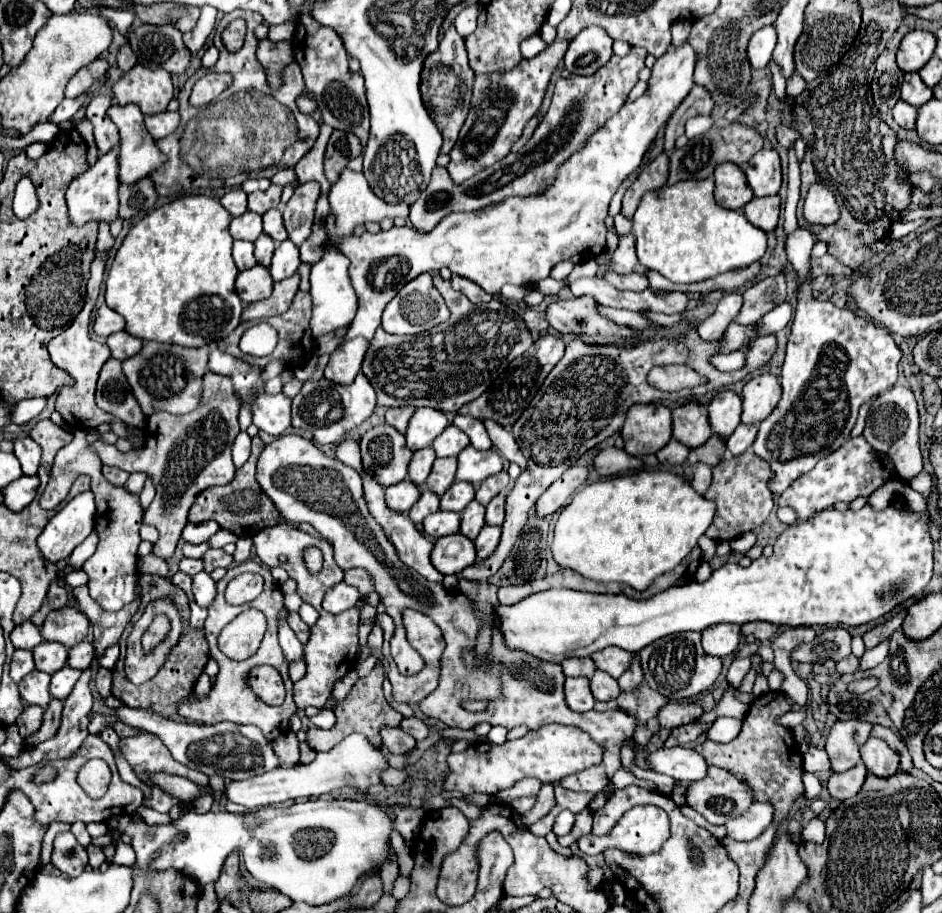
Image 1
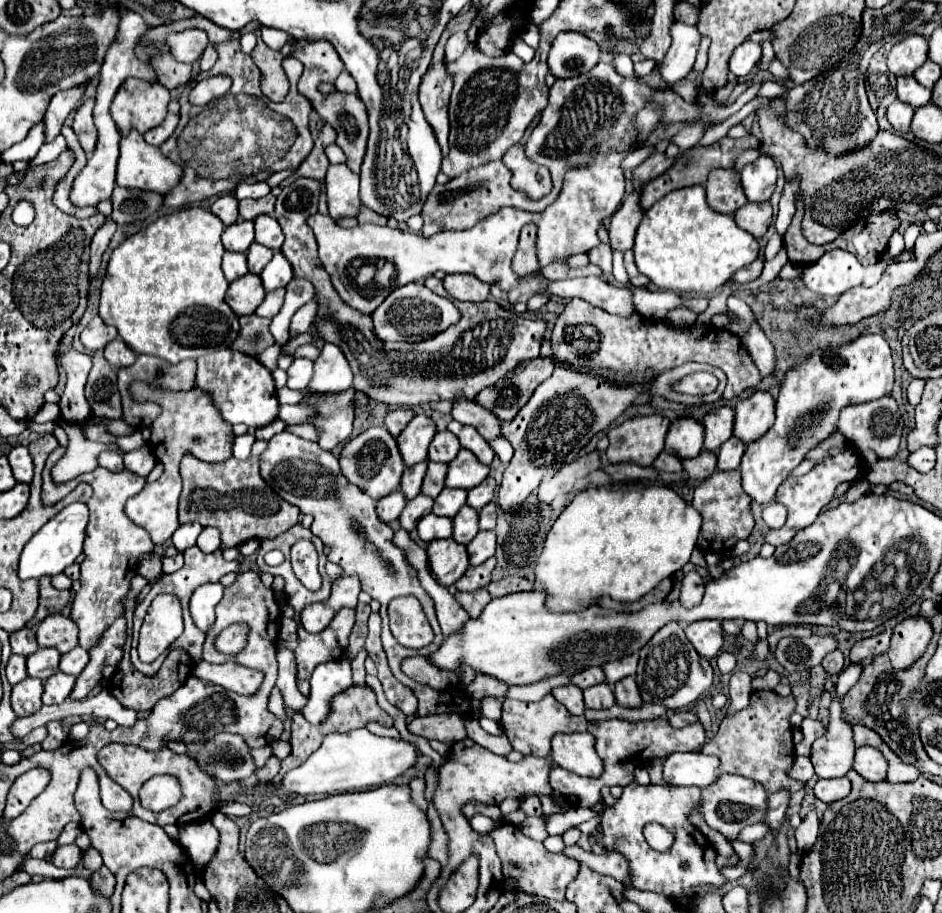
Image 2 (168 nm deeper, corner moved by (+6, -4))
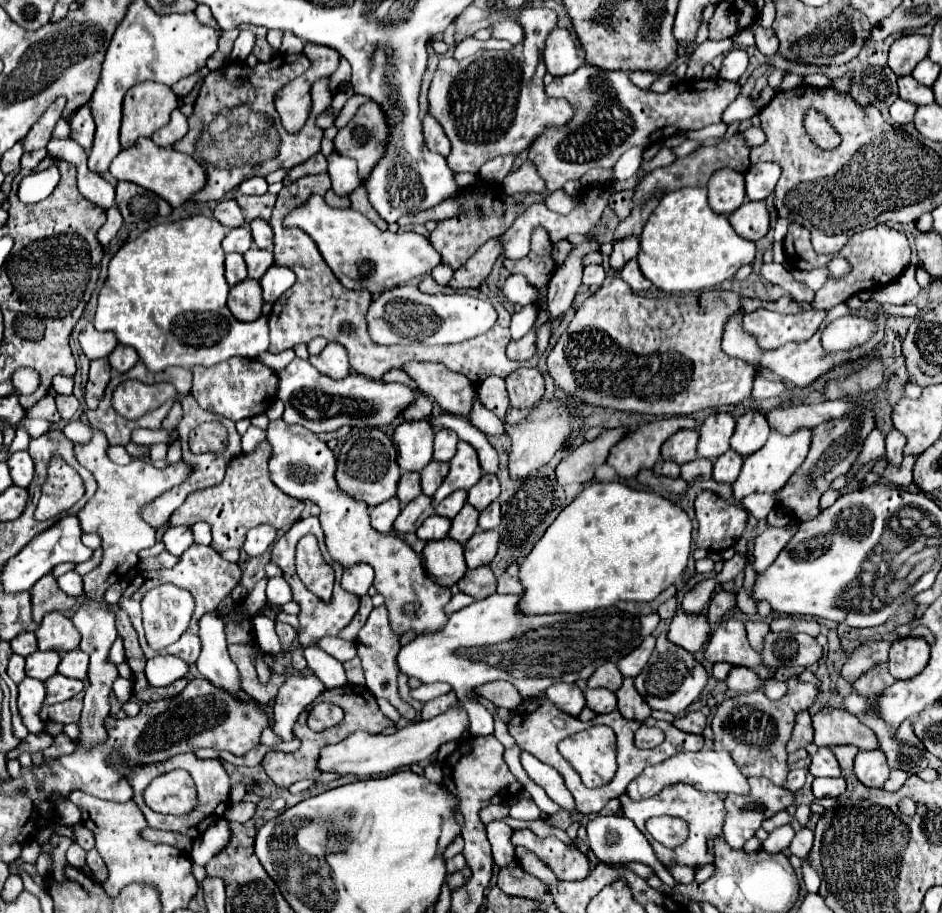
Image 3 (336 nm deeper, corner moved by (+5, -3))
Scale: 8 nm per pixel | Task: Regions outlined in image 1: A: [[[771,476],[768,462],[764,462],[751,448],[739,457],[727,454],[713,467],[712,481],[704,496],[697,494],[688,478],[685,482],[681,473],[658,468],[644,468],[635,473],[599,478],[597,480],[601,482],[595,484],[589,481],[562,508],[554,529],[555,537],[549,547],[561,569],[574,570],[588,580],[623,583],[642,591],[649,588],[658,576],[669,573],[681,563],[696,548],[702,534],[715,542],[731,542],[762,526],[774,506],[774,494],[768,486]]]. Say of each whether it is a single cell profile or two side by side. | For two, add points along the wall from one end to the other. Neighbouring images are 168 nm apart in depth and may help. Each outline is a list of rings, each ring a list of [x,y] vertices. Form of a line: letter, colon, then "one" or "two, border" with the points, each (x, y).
A: two, border (704, 496), (715, 504), (712, 519), (704, 531), (705, 533)

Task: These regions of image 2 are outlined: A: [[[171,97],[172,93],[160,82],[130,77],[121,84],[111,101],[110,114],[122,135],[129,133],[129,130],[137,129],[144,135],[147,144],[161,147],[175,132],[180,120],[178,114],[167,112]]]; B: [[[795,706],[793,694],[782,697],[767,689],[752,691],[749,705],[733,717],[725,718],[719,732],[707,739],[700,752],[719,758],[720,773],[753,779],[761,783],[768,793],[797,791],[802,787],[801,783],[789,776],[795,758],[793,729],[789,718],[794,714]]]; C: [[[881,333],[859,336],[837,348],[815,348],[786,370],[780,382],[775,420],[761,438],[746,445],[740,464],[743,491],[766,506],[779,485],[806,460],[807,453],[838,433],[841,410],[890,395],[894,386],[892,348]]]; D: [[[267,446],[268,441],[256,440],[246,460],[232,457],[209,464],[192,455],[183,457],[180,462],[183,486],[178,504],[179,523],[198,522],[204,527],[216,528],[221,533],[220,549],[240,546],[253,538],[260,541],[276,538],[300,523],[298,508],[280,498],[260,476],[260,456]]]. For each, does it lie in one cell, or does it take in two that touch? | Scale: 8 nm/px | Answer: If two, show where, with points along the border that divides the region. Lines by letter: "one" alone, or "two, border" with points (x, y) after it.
A: two, border (167, 112), (156, 126), (143, 134)
B: one
C: one
D: one

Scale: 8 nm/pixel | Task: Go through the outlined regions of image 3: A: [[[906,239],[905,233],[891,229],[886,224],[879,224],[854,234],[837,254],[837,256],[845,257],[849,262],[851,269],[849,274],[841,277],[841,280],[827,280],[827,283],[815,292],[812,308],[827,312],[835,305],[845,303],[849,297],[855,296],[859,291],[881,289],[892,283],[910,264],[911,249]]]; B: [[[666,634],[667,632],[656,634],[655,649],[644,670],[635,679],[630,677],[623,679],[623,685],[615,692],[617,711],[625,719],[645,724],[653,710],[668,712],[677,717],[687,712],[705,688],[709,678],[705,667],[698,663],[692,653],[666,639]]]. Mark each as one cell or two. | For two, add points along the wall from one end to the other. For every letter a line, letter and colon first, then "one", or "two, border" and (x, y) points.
A: one
B: two, border (634, 679), (635, 689), (653, 709)

